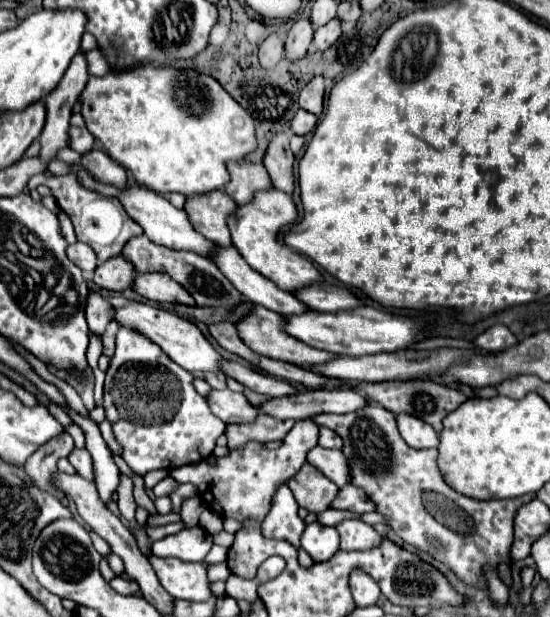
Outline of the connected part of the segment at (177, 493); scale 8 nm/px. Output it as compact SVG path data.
M177 485L177 487L169 493L171 513L179 513L179 511L181 511L181 503L183 503L187 497L193 497L193 495L197 495L193 485Z

